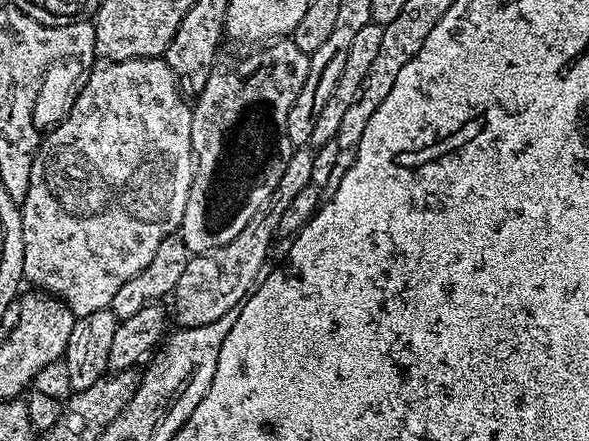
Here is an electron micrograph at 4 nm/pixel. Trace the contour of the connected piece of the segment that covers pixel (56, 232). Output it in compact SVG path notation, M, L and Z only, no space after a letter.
M165 57L129 58L123 62L95 65L86 79L86 86L78 93L78 99L72 104L69 114L43 137L38 155L34 157L32 180L28 184L26 199L20 204L24 240L22 272L25 281L35 282L38 285L35 287L39 291L52 294L61 300L74 313L75 319L88 316L92 312L111 309L116 292L120 292L120 288L128 284L132 276L139 274L148 264L148 260L152 260L156 248L160 248L163 240L171 237L181 227L193 179L192 106L179 90L174 69L166 63Z

